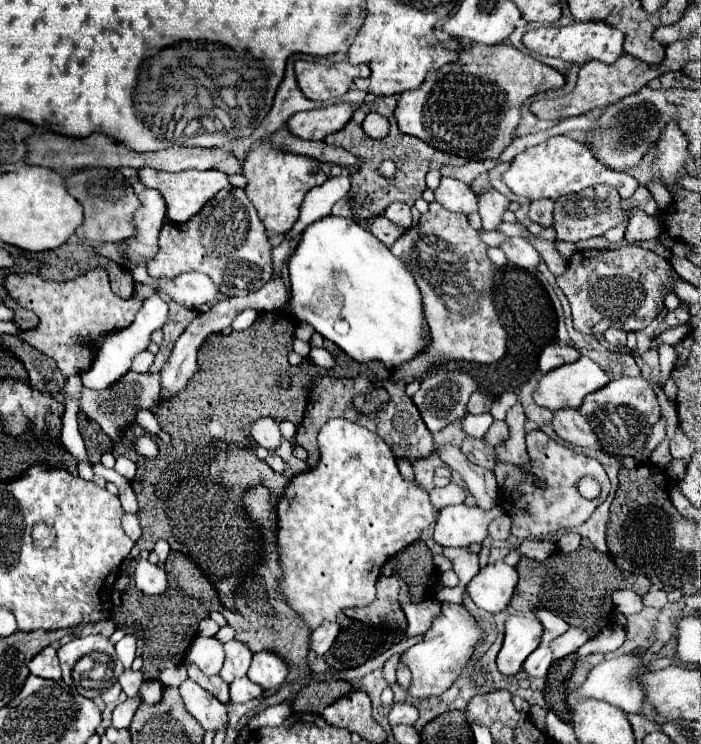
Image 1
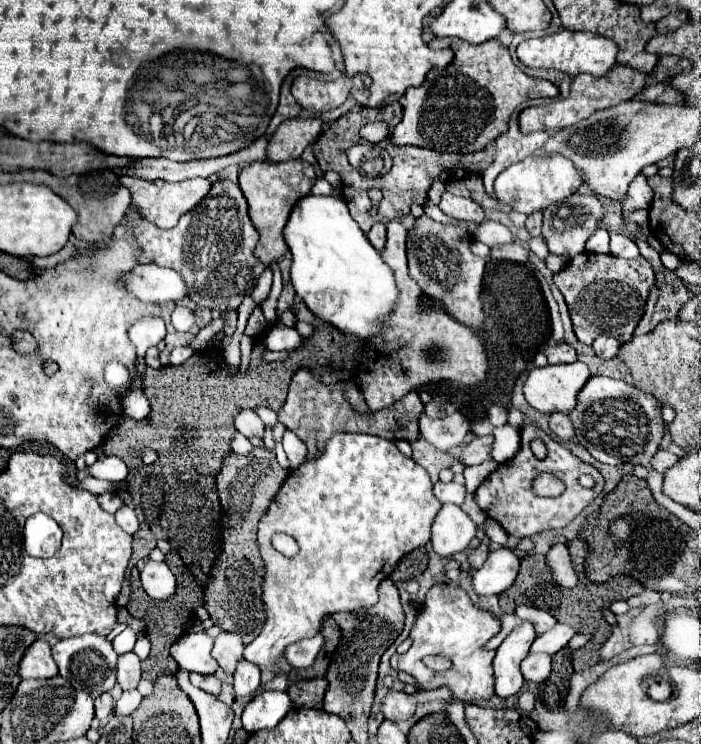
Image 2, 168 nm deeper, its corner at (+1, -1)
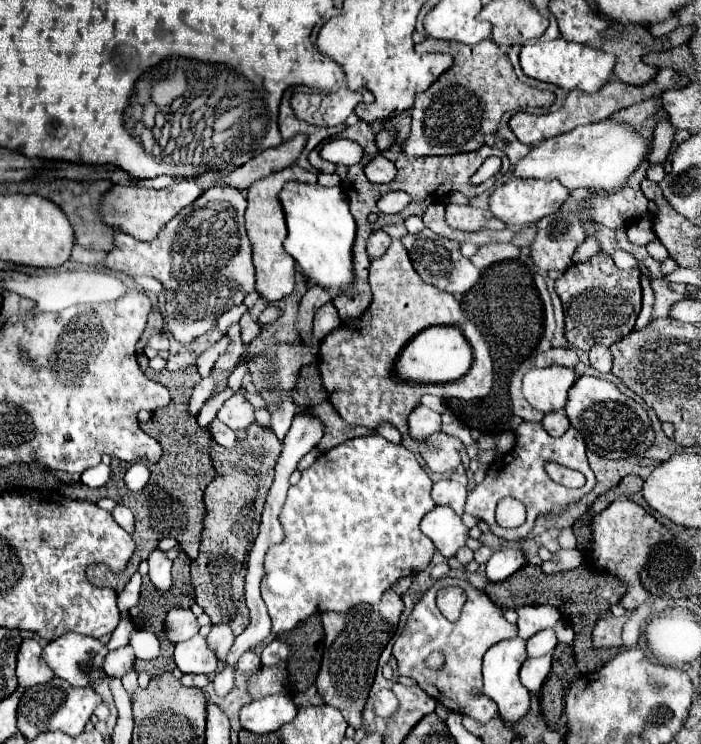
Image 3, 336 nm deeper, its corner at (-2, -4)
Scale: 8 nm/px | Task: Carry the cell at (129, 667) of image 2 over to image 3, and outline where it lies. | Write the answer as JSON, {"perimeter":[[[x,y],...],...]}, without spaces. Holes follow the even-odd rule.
{"perimeter":[[[127,645],[117,651],[109,651],[103,661],[103,669],[109,677],[123,677],[123,673],[133,669],[133,663],[135,663],[135,653],[131,645]]]}

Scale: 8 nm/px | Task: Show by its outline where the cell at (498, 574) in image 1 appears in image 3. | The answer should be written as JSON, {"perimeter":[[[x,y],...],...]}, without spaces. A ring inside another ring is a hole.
{"perimeter":[[[505,547],[497,553],[493,553],[493,557],[487,561],[487,579],[493,583],[503,581],[503,579],[511,577],[523,565],[525,565],[523,551],[513,549],[513,547]]]}

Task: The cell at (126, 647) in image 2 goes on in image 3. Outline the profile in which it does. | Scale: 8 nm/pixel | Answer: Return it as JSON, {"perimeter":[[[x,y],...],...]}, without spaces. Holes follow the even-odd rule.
{"perimeter":[[[121,615],[119,625],[117,625],[115,631],[111,633],[111,639],[109,639],[109,643],[107,643],[107,649],[113,651],[113,649],[119,649],[119,647],[127,645],[131,631],[133,631],[133,623],[129,621],[129,615]]]}

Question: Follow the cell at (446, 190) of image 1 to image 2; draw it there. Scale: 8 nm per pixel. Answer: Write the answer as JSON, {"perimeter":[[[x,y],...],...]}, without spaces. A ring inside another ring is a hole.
{"perimeter":[[[450,192],[442,194],[442,200],[440,200],[438,206],[446,216],[452,216],[452,218],[458,218],[458,220],[466,220],[466,222],[474,222],[474,224],[482,224],[482,222],[488,220],[484,210],[480,208],[480,204],[476,204],[470,198],[450,194]]]}

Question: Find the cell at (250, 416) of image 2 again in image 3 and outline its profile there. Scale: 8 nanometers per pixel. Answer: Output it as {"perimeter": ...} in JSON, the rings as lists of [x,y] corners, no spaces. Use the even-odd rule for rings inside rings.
{"perimeter":[[[239,391],[223,403],[223,407],[217,411],[217,419],[221,419],[233,431],[247,429],[251,425],[251,421],[255,421],[253,405],[243,397],[243,391]]]}

